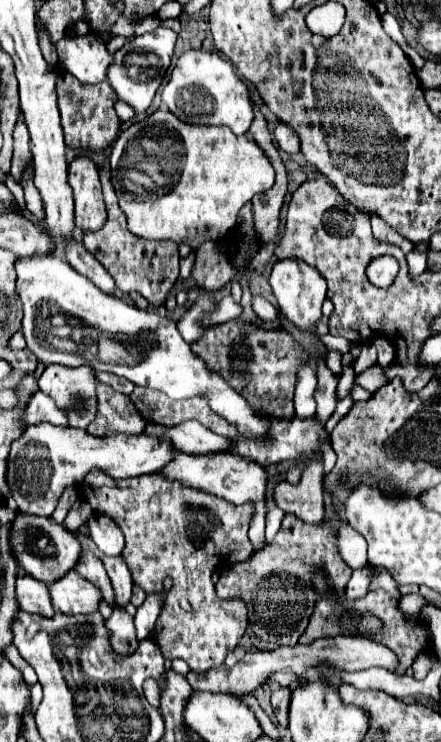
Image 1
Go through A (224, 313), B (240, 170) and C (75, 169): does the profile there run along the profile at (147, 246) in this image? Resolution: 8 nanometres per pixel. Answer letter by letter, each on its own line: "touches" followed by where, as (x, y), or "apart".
A: apart
B: touches (126, 215)
C: touches (104, 204)

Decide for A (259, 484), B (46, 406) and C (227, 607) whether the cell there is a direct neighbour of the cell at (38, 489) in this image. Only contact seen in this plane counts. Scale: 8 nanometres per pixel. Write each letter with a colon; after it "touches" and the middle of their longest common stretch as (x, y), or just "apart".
A: touches (168, 461)
B: touches (47, 422)
C: touches (118, 479)

